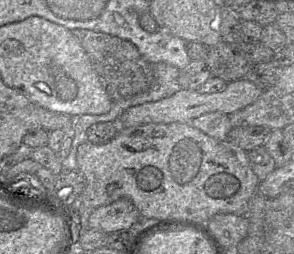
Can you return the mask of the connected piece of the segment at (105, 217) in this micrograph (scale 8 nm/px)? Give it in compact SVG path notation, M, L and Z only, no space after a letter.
M121 198L90 212L87 217L87 227L109 234L128 231L140 219L141 215L134 204L129 199Z

